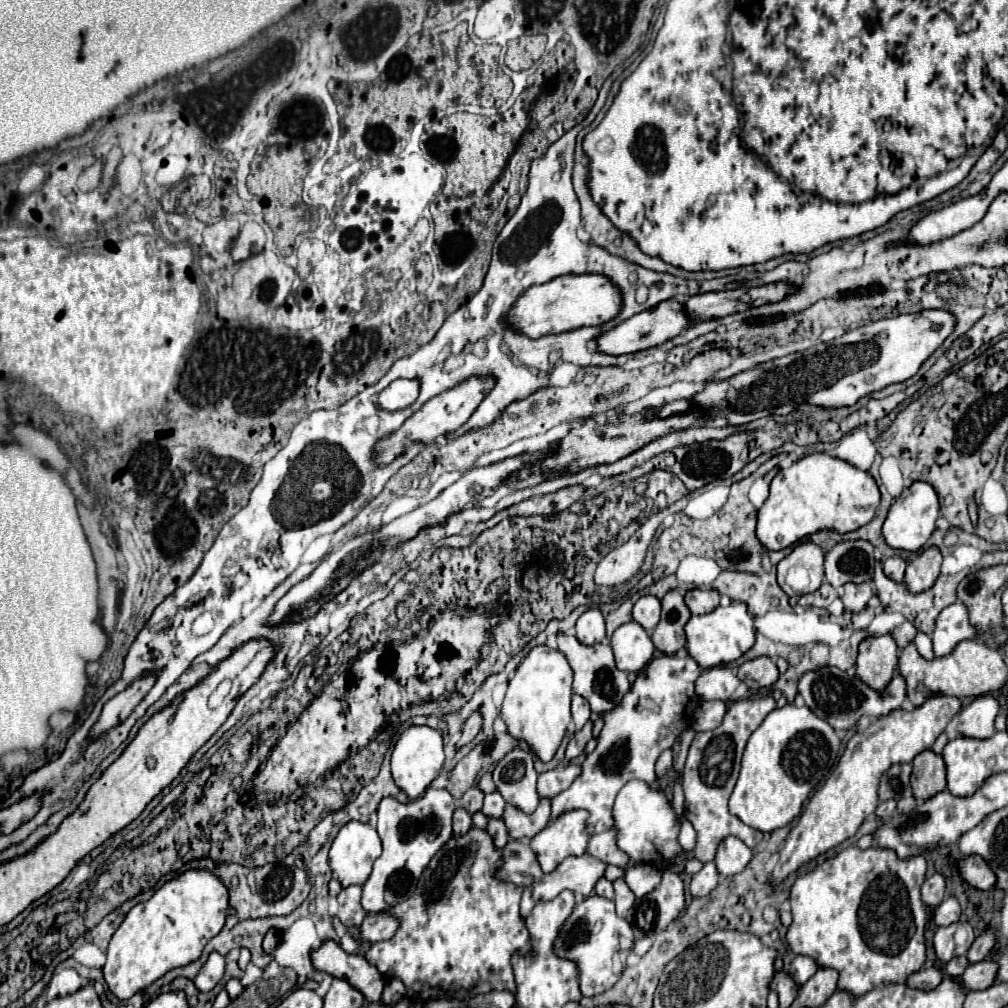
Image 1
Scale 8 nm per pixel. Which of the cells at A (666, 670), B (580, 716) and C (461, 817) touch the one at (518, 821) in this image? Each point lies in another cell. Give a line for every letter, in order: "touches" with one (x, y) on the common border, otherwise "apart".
A: touches (550, 810)
B: apart
C: apart

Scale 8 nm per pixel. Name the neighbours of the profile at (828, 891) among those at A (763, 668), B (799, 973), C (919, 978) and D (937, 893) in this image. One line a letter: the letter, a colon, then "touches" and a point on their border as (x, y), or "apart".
A: apart
B: touches (810, 957)
C: touches (913, 973)
D: touches (921, 897)

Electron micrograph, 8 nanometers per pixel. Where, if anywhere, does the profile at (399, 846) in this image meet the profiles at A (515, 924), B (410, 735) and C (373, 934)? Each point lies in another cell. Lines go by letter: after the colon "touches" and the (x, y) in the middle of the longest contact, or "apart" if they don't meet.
A: touches (421, 875)
B: touches (422, 794)
C: touches (376, 912)

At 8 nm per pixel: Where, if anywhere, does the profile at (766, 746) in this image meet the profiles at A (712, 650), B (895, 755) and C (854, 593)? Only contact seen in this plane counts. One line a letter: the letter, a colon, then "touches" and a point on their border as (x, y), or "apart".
A: apart
B: touches (818, 786)
C: apart

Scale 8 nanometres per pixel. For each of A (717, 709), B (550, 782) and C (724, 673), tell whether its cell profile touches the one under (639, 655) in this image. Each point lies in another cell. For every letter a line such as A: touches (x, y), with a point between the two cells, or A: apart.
A: apart
B: apart
C: apart

